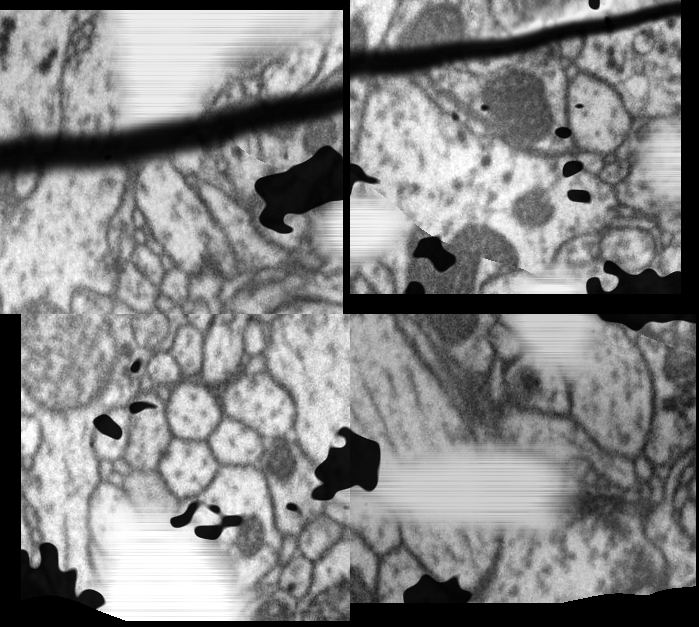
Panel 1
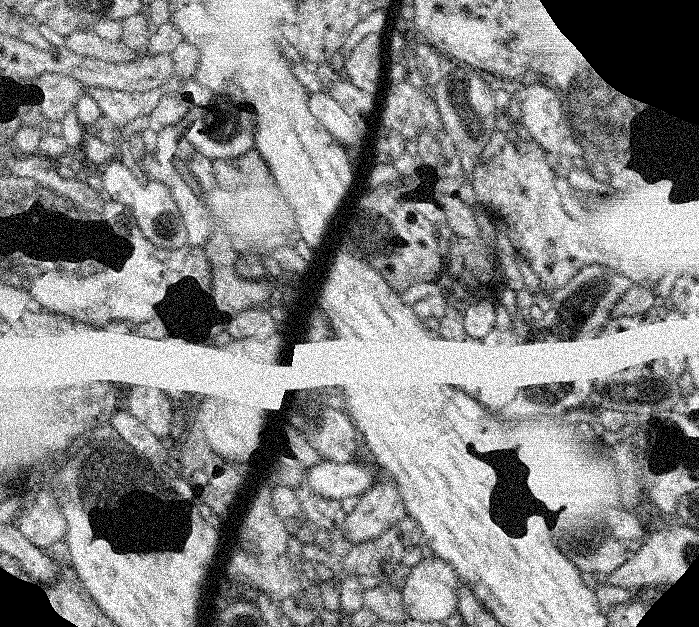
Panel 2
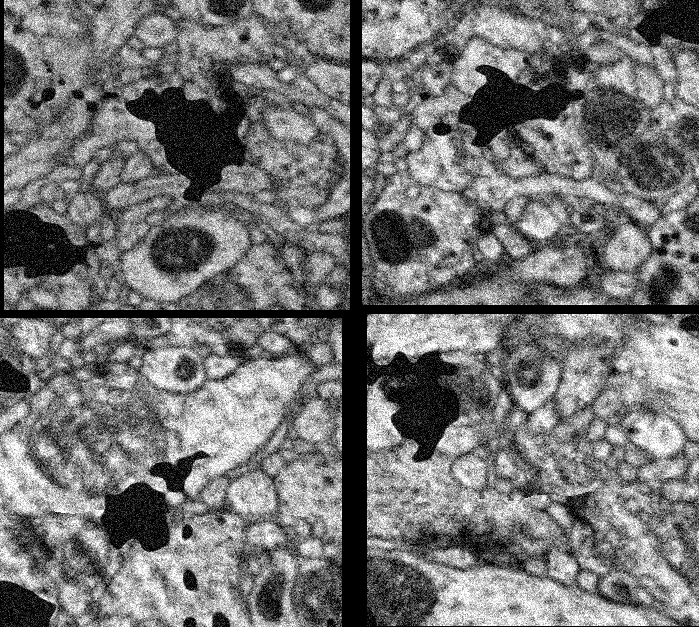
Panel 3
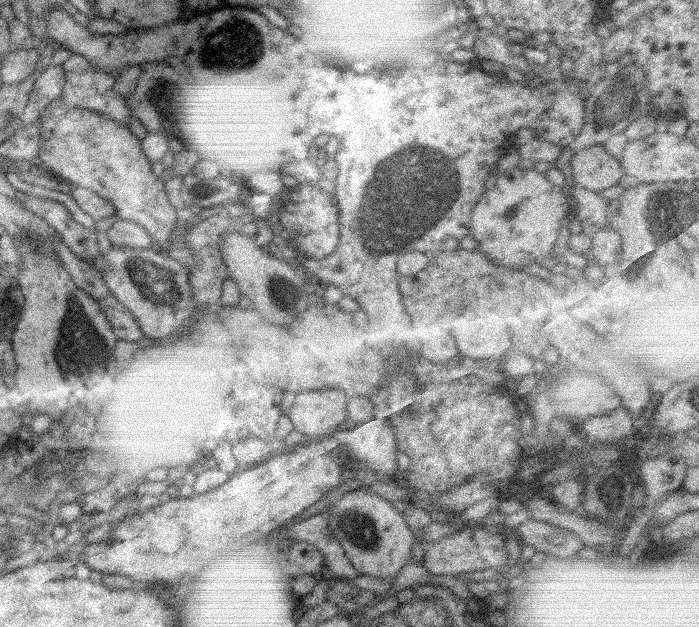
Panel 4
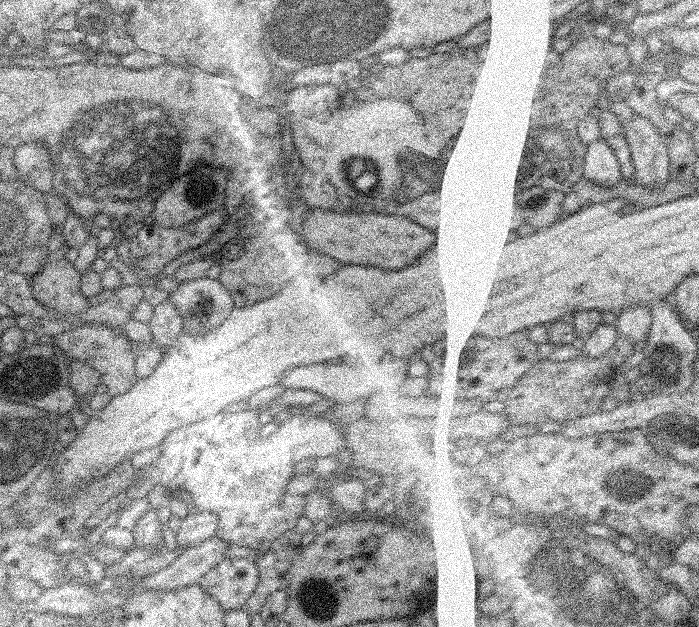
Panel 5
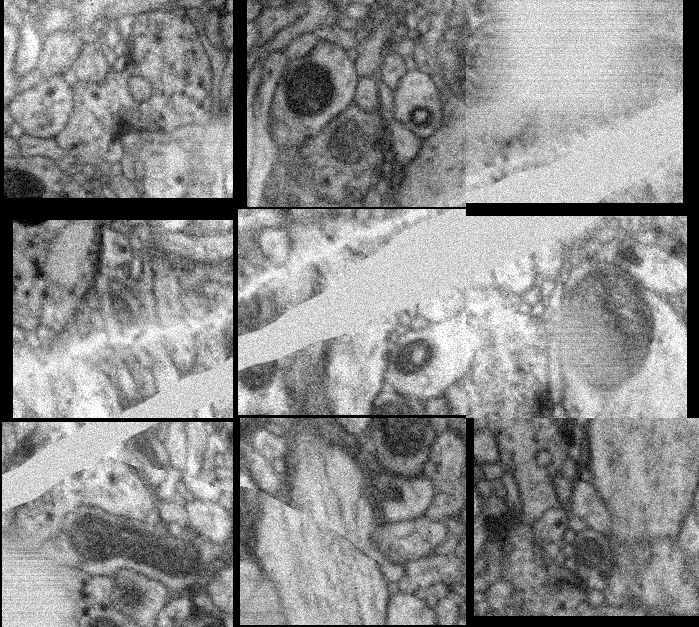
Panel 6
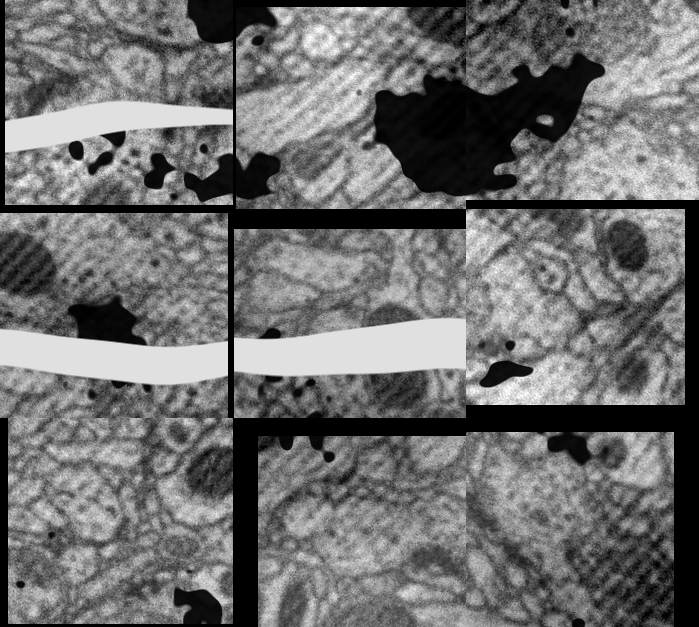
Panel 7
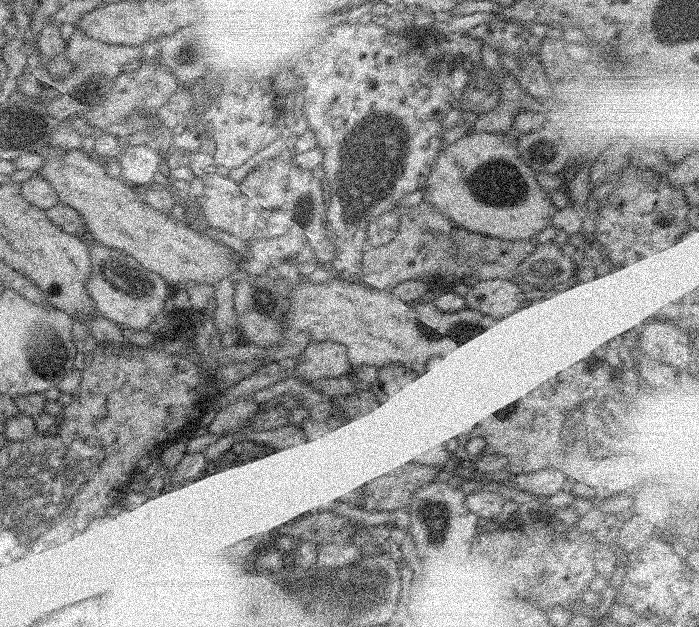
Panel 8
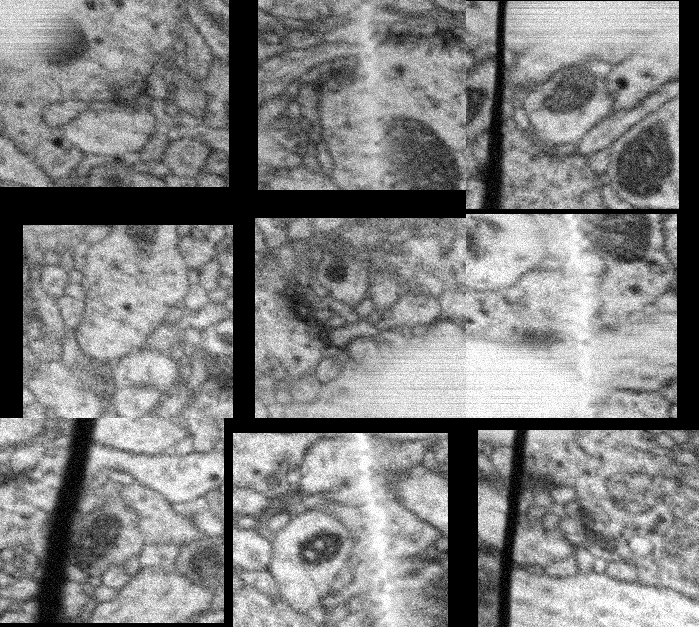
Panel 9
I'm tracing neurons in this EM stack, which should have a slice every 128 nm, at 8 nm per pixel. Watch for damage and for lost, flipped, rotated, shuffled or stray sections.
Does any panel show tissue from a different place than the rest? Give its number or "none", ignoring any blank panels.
1

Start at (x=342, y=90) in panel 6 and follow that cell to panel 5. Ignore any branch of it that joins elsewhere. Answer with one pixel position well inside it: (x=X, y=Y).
(x=205, y=303)

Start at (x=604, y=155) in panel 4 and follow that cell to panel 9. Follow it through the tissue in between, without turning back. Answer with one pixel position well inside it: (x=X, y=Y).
(x=187, y=157)

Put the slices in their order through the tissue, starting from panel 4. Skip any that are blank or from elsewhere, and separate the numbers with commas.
4, 9, 8, 7, 3, 6, 2, 5

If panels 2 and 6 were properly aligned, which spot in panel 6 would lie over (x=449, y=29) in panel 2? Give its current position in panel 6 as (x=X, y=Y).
(x=73, y=238)

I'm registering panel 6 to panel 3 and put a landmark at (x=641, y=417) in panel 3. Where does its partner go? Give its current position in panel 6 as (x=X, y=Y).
(x=387, y=604)

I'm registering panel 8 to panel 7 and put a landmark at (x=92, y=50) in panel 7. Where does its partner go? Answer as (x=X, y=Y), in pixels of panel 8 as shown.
(x=386, y=18)

